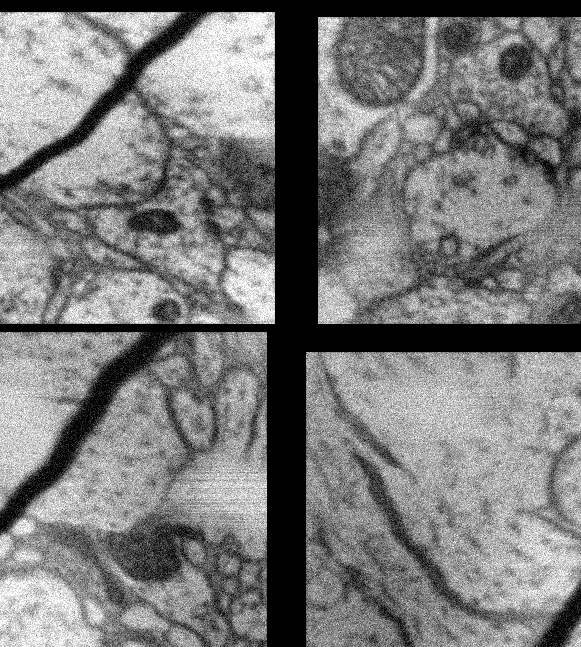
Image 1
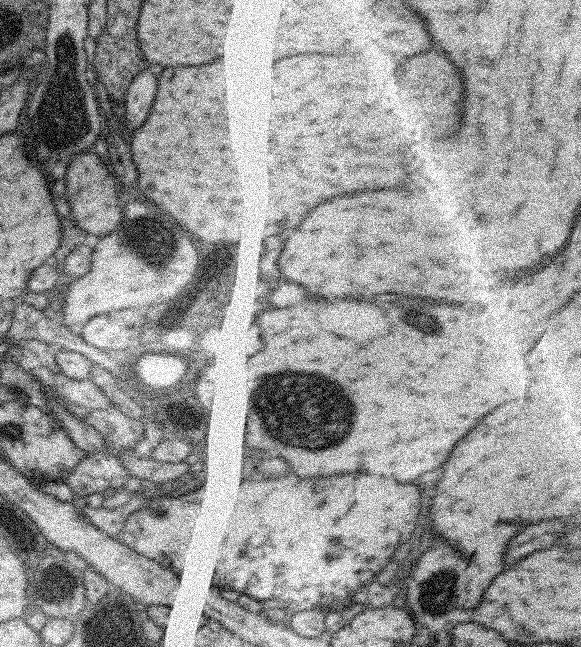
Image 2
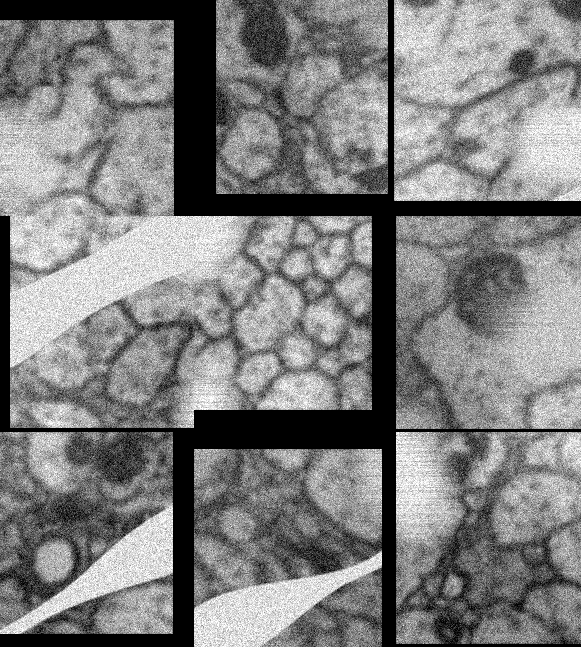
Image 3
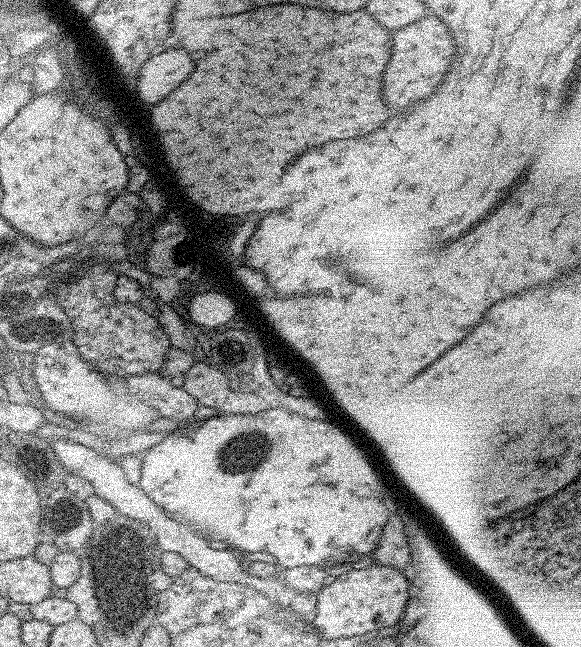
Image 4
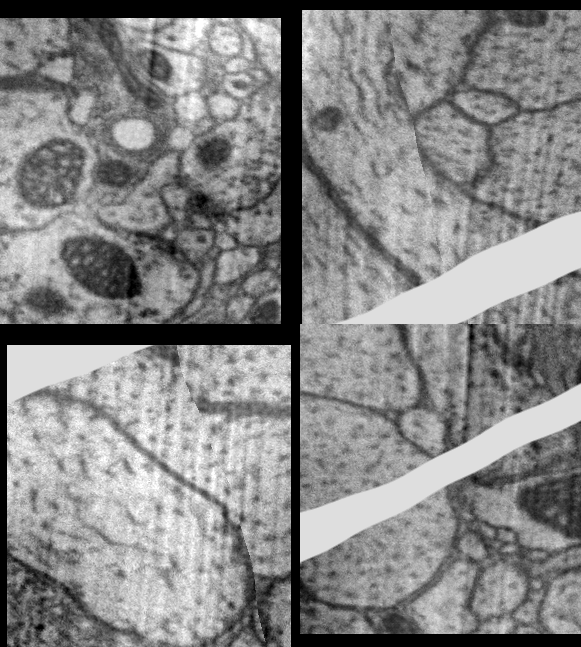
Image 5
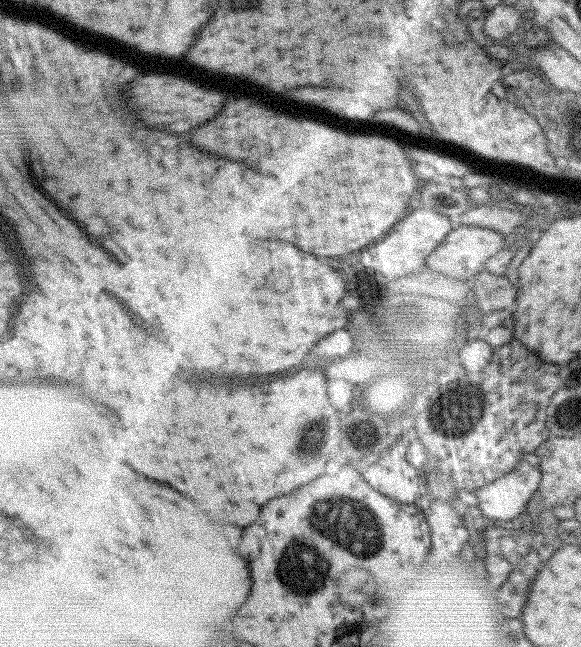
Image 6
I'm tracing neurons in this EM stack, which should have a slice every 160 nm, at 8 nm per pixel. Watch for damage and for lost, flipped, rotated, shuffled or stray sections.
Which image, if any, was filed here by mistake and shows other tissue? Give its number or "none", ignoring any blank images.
3

